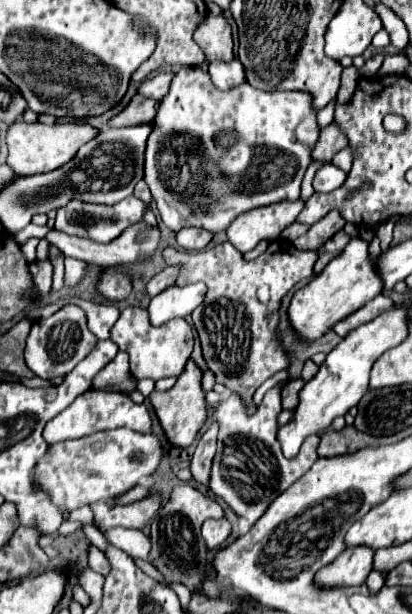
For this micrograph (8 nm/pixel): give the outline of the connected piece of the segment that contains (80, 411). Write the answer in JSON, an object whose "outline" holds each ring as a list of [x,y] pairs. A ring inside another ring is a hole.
{"outline":[[[89,389],[83,395],[79,395],[65,411],[61,411],[57,417],[53,417],[43,431],[43,437],[49,445],[67,441],[67,439],[81,439],[85,435],[93,435],[97,431],[115,429],[115,427],[127,427],[133,431],[149,433],[151,431],[151,411],[145,403],[133,403],[129,395],[125,393],[113,393],[113,391],[95,391]]]}

